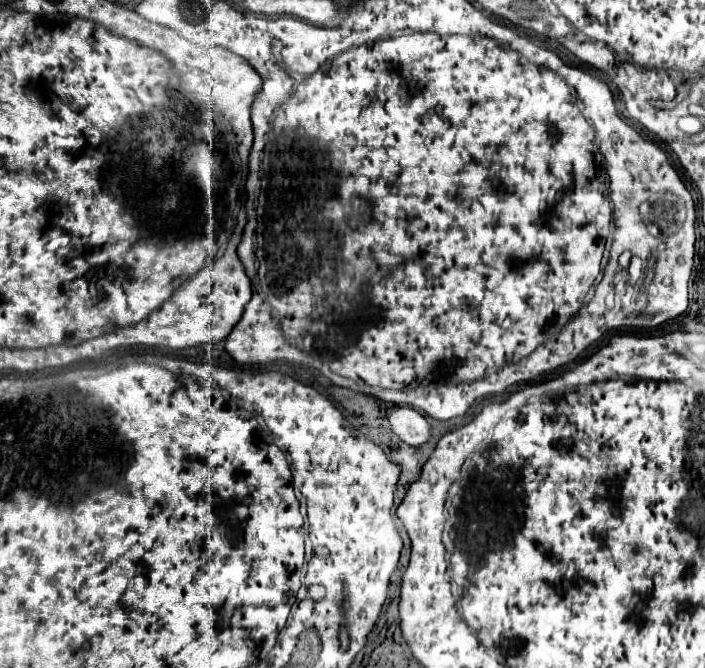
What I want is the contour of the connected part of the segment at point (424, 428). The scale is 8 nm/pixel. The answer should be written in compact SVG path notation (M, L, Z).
M397 407L391 417L393 433L411 447L421 447L431 439L431 427L427 419L409 407Z

